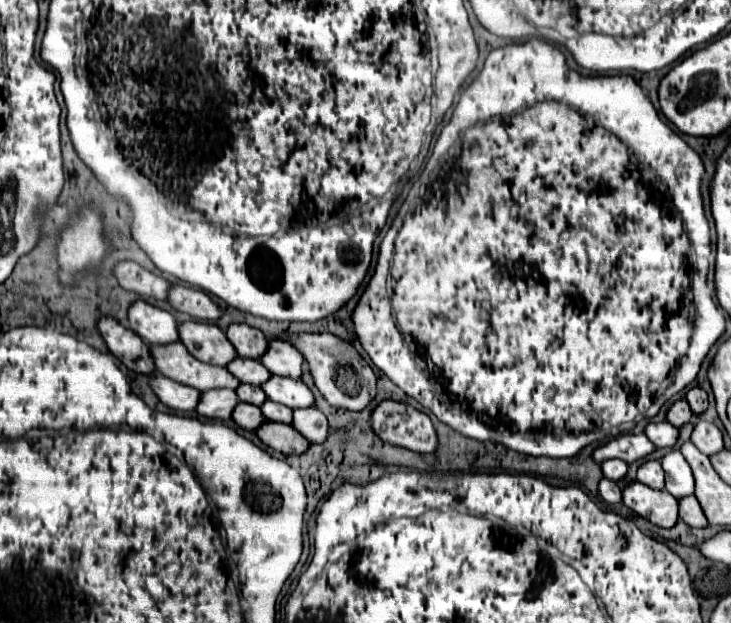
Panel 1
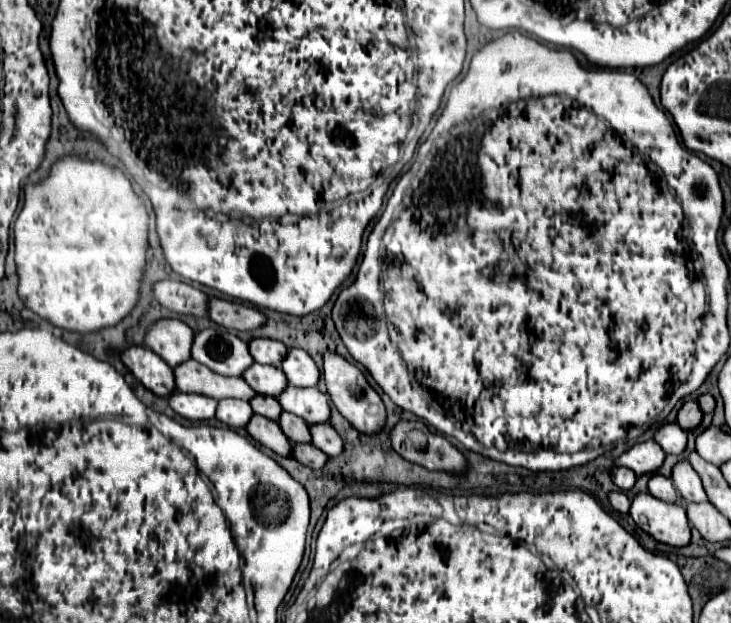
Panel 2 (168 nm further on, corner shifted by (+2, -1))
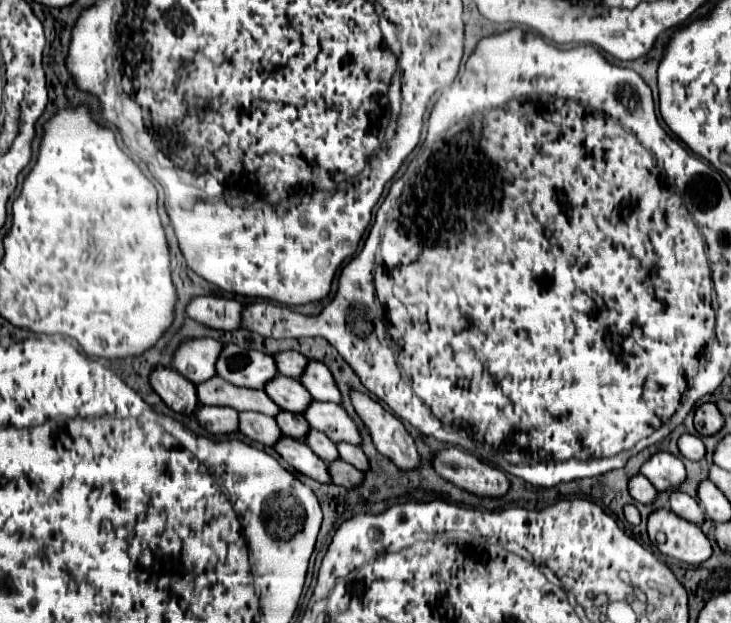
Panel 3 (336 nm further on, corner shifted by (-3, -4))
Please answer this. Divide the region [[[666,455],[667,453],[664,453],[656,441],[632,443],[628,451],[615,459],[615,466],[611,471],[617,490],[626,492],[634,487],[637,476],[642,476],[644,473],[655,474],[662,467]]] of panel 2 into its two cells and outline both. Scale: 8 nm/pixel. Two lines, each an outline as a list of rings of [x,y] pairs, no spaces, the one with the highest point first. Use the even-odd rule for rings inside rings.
[[[653,440],[643,443],[634,442],[630,449],[615,459],[615,466],[628,467],[637,476],[644,473],[656,473],[662,467],[667,453]]]
[[[614,466],[611,471],[611,477],[613,479],[613,483],[616,484],[617,490],[621,490],[623,492],[628,491],[628,489],[632,489],[637,479],[637,475],[632,471],[632,469],[628,469],[628,467],[623,466]]]

